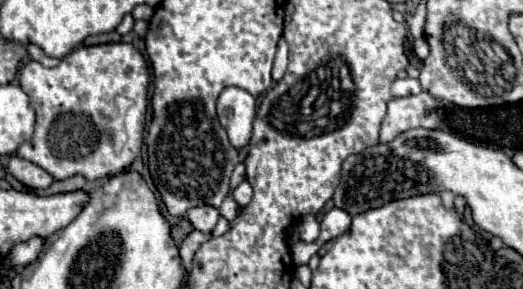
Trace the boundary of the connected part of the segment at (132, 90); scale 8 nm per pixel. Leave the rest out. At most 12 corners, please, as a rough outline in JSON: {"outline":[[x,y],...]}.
{"outline":[[79,47],[19,85],[37,113],[17,155],[53,179],[129,169],[147,63]]}

